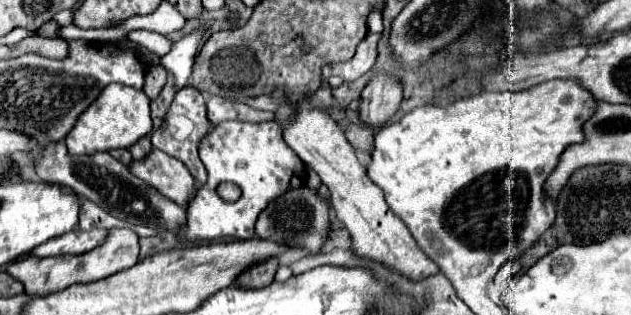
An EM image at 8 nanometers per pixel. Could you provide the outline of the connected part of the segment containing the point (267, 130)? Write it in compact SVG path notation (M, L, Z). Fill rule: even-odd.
M225 121L201 141L199 157L207 169L207 183L201 185L187 207L187 225L181 229L185 241L217 239L217 237L255 237L255 221L261 209L277 195L305 185L305 163L283 143L283 131L277 121L271 123L241 123ZM219 183L235 183L241 189L241 199L225 203L217 195Z

